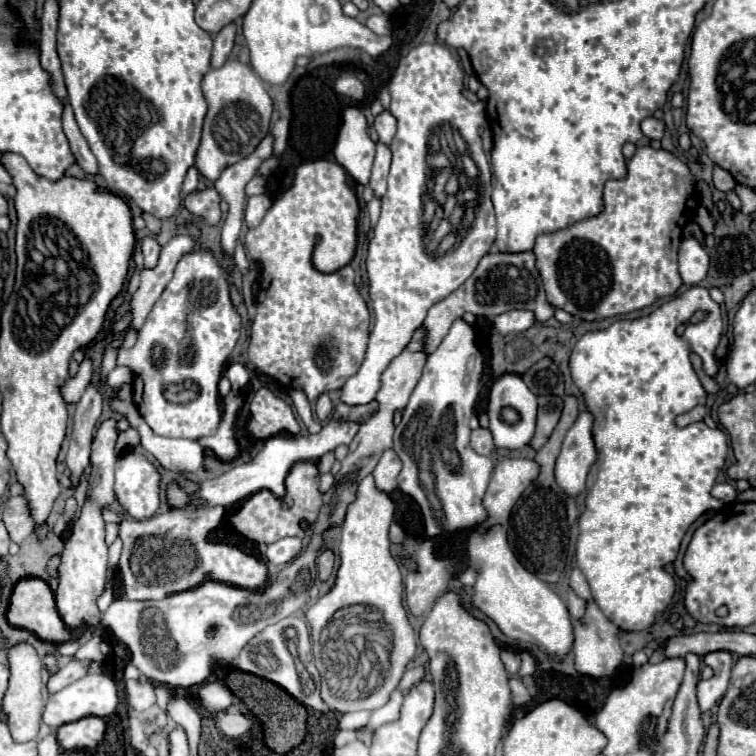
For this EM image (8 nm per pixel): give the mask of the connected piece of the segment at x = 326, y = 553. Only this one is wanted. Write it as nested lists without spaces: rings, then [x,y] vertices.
[[[323,547],[317,555],[317,569],[319,569],[319,579],[327,581],[331,571],[333,571],[333,563],[335,563],[335,555],[329,547]]]

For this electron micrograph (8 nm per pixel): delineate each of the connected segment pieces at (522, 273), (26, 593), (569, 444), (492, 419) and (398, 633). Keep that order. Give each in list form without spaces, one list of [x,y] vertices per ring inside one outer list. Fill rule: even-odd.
[[[531,251],[487,253],[479,261],[475,273],[457,291],[453,291],[451,295],[447,295],[439,303],[435,303],[429,309],[427,319],[423,323],[423,329],[427,331],[427,353],[431,353],[441,343],[441,339],[447,335],[453,321],[459,319],[465,311],[493,319],[505,311],[511,311],[511,309],[529,309],[535,313],[537,321],[547,321],[549,317],[553,317],[555,307],[549,305],[545,299],[541,277],[539,277],[539,271],[535,269],[535,255]]]
[[[27,577],[21,579],[11,593],[11,601],[9,601],[9,609],[7,609],[7,621],[13,627],[19,629],[27,629],[31,633],[35,633],[41,641],[51,641],[51,643],[67,643],[69,641],[69,629],[65,627],[57,607],[55,607],[55,595],[51,591],[51,587],[39,579],[39,577]]]
[[[581,411],[573,427],[567,431],[561,453],[555,465],[555,477],[559,487],[575,497],[585,489],[585,477],[597,459],[593,447],[593,413]]]
[[[507,373],[493,383],[489,393],[487,413],[489,413],[489,429],[493,431],[493,439],[497,447],[517,451],[531,443],[535,433],[535,421],[537,421],[537,397],[525,387],[519,375]]]
[[[367,475],[357,485],[355,501],[349,503],[341,527],[341,567],[337,571],[335,587],[325,597],[317,599],[305,613],[311,625],[315,663],[323,677],[325,691],[321,691],[321,697],[339,713],[377,709],[385,705],[389,693],[397,687],[407,663],[415,655],[415,633],[401,601],[401,571],[389,553],[389,525],[393,521],[393,509],[389,495],[375,487],[373,475]],[[335,657],[343,659],[343,665],[341,661],[337,665],[325,661],[335,661]]]

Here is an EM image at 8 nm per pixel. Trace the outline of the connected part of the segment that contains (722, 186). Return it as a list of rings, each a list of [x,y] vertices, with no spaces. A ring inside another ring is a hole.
[[[719,165],[713,167],[713,185],[719,189],[719,191],[731,191],[737,183],[733,179],[733,175],[725,169],[721,169]]]

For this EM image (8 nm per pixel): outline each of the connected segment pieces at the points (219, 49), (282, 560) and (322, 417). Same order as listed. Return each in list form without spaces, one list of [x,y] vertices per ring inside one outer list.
[[[235,23],[223,27],[215,35],[215,39],[213,39],[213,55],[211,55],[211,67],[213,69],[221,67],[227,61],[231,49],[233,49],[233,39],[235,39]]]
[[[285,537],[285,539],[279,539],[277,543],[269,545],[269,549],[267,549],[267,561],[271,565],[287,565],[301,551],[303,551],[301,539],[297,539],[297,537]]]
[[[323,393],[323,395],[317,399],[317,417],[319,417],[319,421],[327,421],[327,419],[331,417],[331,413],[333,413],[333,403],[331,403],[331,399]]]

